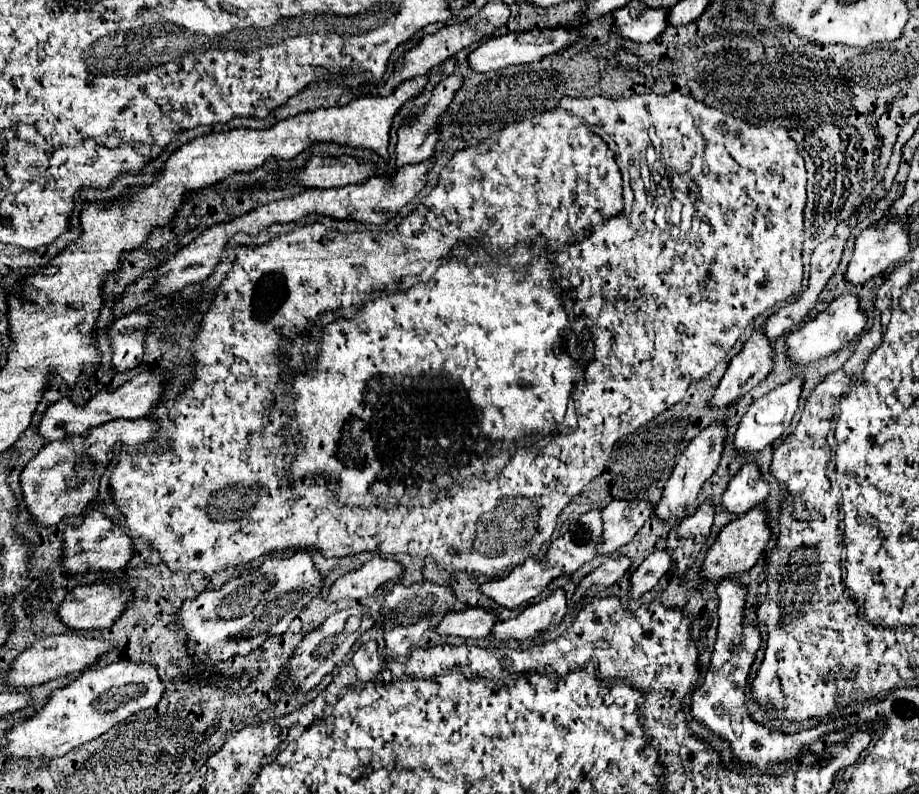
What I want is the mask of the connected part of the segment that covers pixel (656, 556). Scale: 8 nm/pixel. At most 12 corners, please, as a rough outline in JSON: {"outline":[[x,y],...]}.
{"outline":[[666,550],[650,554],[630,578],[632,596],[652,590],[672,570]]}

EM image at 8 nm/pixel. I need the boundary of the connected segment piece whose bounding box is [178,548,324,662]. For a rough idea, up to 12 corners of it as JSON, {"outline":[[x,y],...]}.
{"outline":[[310,550],[186,600],[190,654],[224,662],[320,594]]}

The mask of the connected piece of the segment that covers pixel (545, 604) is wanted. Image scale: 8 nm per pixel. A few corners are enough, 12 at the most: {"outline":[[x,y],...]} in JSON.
{"outline":[[558,588],[498,622],[490,638],[534,638],[556,628],[568,610]]}

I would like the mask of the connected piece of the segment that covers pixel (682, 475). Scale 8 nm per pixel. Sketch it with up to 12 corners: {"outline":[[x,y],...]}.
{"outline":[[716,420],[680,456],[656,516],[678,522],[720,464],[728,426]]}

